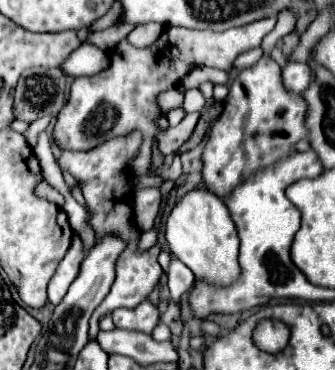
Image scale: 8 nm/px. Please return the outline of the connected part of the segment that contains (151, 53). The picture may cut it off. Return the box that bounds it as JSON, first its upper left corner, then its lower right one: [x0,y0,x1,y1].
[54,16,274,176]

